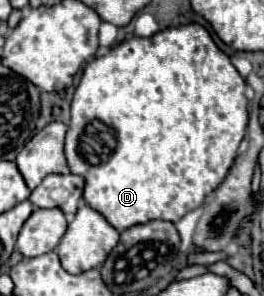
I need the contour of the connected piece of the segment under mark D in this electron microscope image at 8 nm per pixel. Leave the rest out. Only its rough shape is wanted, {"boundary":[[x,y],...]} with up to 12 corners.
{"boundary":[[197,23],[87,63],[65,157],[117,231],[203,205],[247,131]]}

